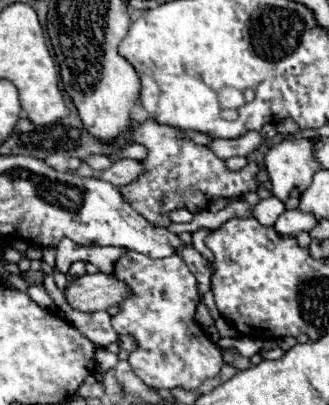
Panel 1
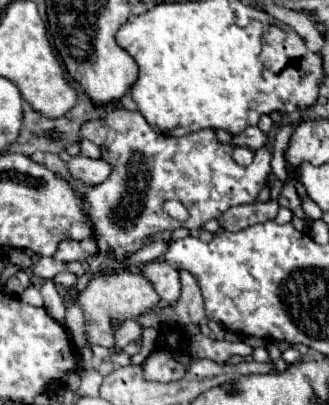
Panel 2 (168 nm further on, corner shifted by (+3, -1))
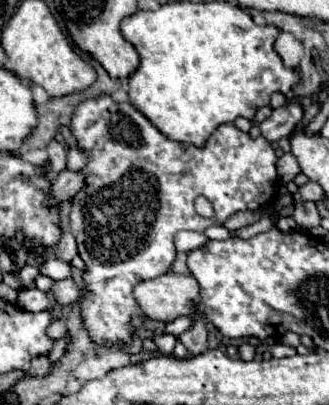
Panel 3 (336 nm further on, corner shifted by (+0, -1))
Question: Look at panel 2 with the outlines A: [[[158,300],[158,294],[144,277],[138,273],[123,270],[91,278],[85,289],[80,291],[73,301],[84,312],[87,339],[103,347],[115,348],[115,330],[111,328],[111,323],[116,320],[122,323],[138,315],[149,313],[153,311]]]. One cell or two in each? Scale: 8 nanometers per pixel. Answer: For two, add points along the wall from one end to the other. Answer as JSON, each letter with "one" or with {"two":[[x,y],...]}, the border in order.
{"A":"one"}

